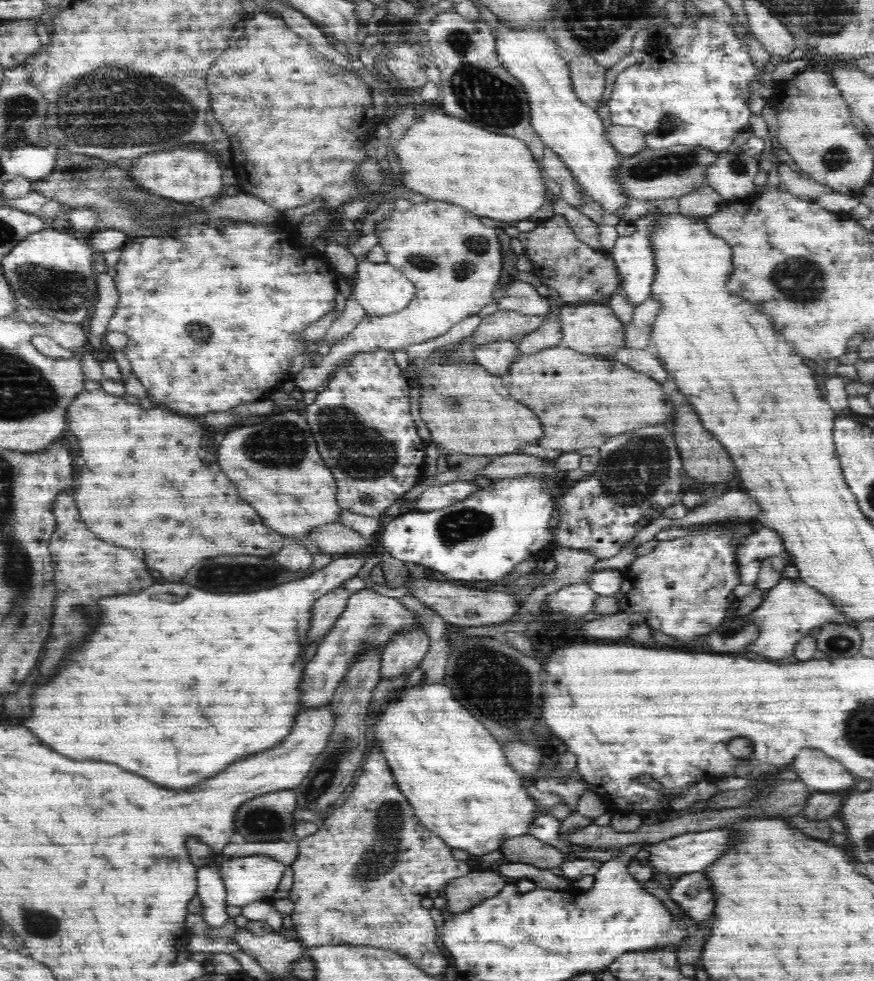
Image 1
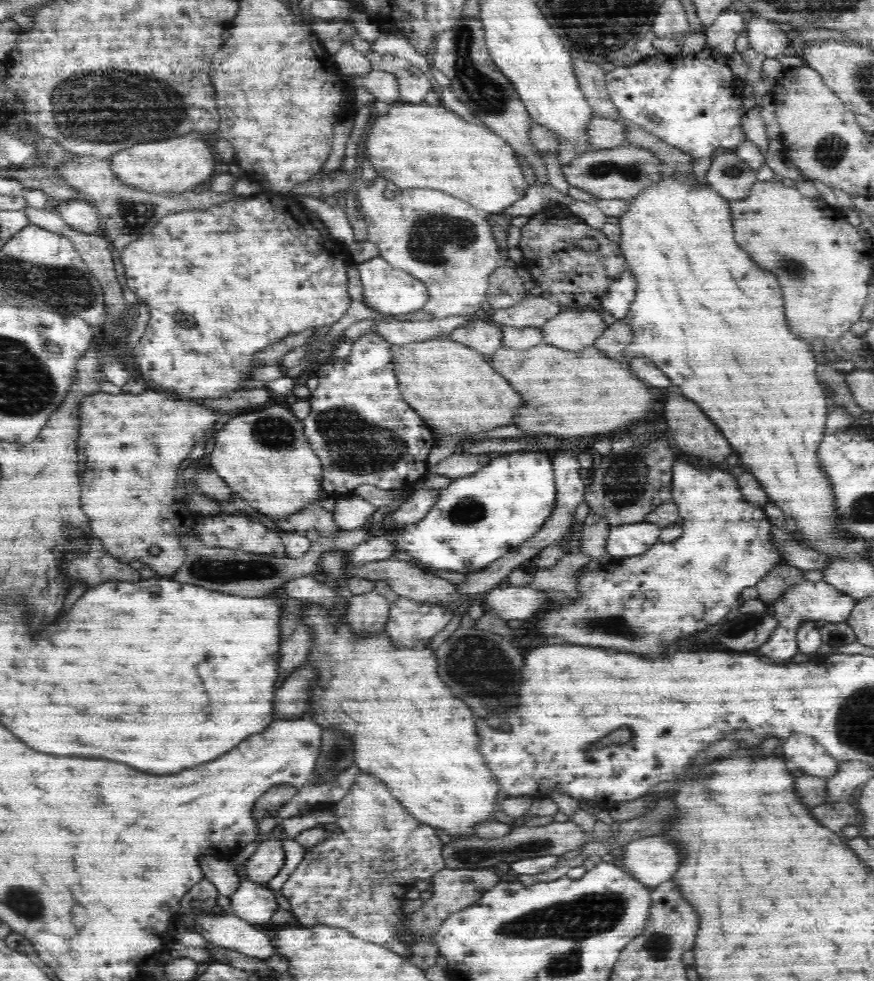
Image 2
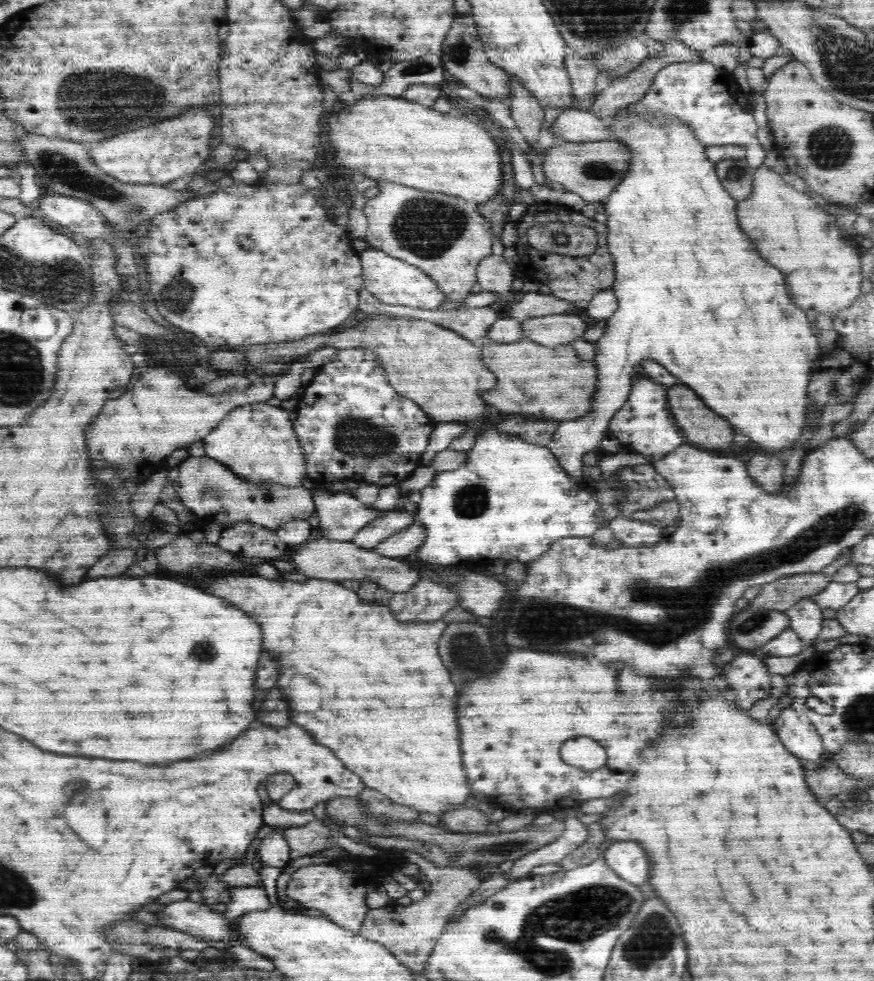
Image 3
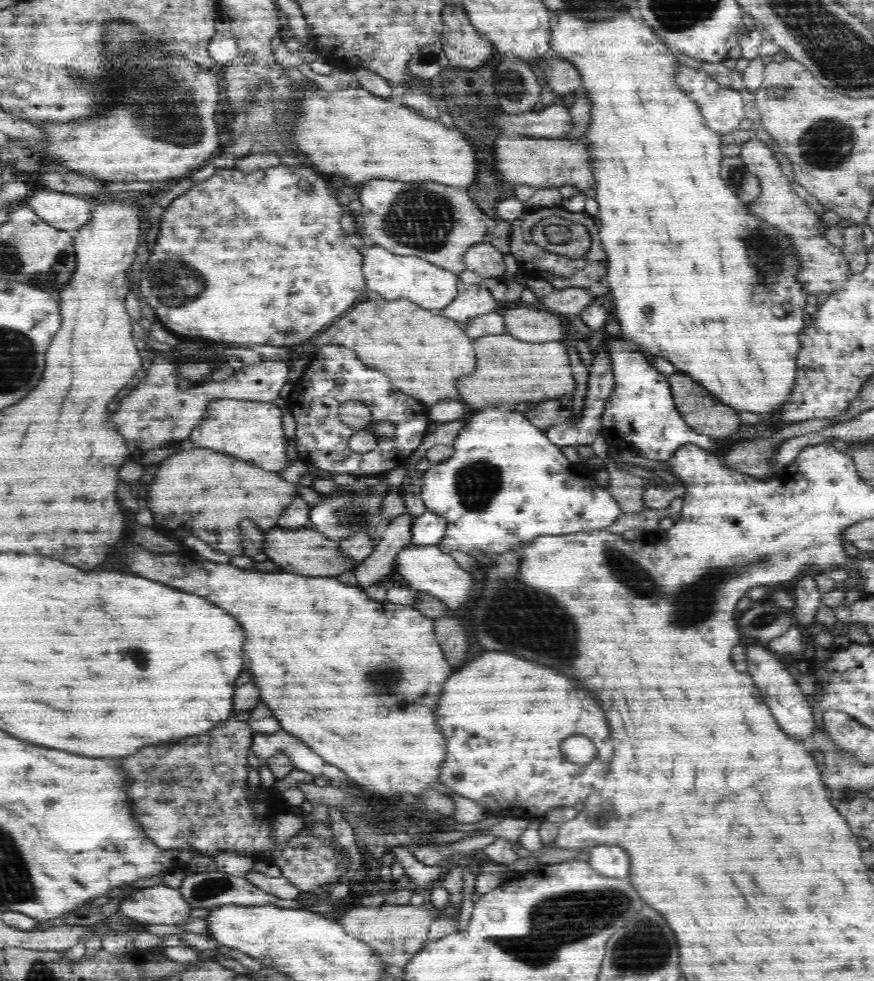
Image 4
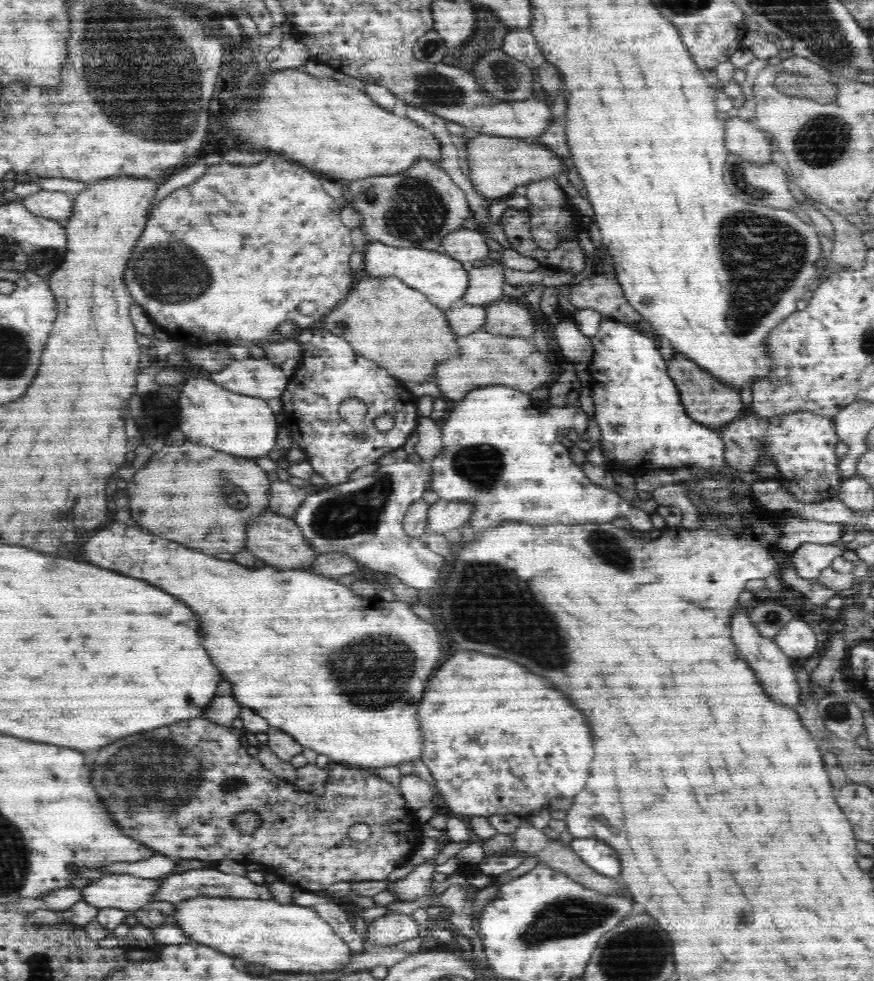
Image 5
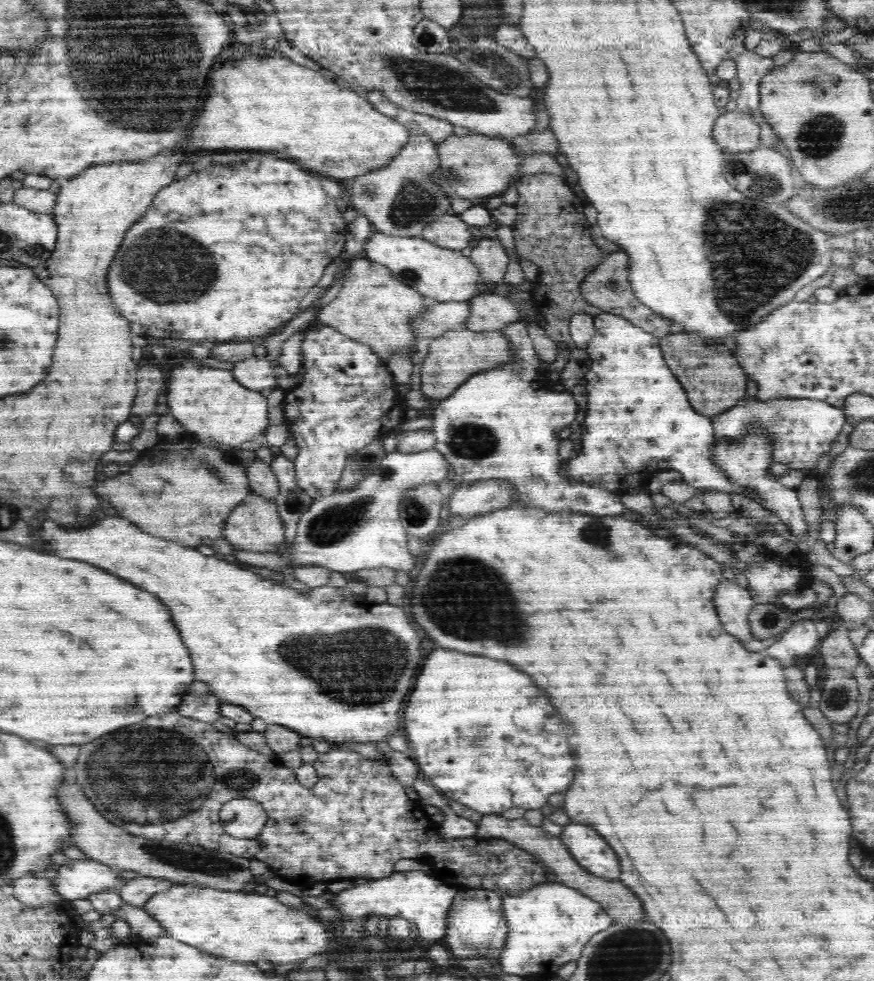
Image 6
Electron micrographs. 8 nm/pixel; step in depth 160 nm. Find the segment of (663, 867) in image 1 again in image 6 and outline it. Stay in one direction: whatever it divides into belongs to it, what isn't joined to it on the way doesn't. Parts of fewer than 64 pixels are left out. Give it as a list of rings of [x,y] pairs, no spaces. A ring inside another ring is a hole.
[[[570,820],[562,825],[558,840],[578,867],[595,879],[618,881],[620,878],[620,864],[614,850],[594,828]]]

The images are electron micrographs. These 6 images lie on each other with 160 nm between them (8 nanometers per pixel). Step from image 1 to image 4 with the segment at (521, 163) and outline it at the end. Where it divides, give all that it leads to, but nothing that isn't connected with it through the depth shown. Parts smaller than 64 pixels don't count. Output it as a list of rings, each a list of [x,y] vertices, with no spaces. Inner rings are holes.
[[[361,86],[340,92],[304,88],[300,108],[302,110],[294,124],[294,144],[322,173],[342,174],[349,184],[361,185],[374,179],[410,182],[428,180],[468,190],[478,176],[476,149],[466,140],[464,133],[440,124],[439,119],[422,118],[420,113],[397,105],[393,99],[373,95]]]

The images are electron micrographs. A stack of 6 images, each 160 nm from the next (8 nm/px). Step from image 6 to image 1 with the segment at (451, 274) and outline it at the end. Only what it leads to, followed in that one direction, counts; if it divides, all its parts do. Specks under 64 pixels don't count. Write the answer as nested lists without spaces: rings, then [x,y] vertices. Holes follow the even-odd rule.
[[[364,260],[359,262],[357,276],[349,288],[351,295],[370,316],[384,316],[397,313],[414,300],[417,288],[400,270],[387,264],[379,264]]]

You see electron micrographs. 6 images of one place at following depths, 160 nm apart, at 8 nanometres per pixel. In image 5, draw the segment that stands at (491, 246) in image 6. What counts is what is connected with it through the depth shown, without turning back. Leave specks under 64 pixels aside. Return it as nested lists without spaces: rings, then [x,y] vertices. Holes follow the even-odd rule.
[[[486,259],[474,264],[468,272],[470,284],[466,294],[461,298],[462,304],[486,305],[488,302],[503,298],[505,266],[496,260]]]

